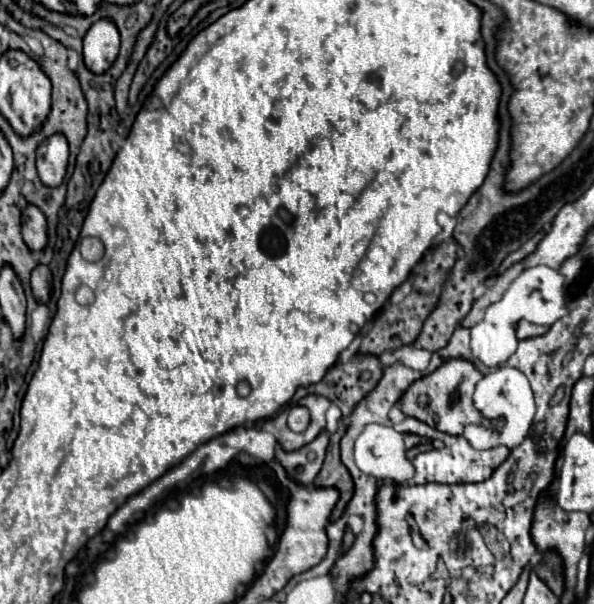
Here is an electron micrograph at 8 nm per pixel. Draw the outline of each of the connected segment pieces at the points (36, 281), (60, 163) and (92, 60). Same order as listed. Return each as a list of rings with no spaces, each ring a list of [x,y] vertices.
[[[38,265],[32,271],[32,293],[38,303],[48,305],[50,303],[50,291],[52,291],[52,273],[46,265]]]
[[[54,135],[48,143],[40,145],[36,159],[40,181],[46,187],[58,187],[64,181],[68,167],[68,143],[64,135]]]
[[[96,21],[84,37],[84,63],[86,67],[102,75],[118,57],[120,35],[112,21]]]

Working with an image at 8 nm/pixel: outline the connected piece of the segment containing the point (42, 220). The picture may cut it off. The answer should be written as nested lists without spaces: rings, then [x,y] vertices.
[[[28,205],[22,213],[22,235],[30,251],[42,251],[48,243],[46,217],[36,205]]]

